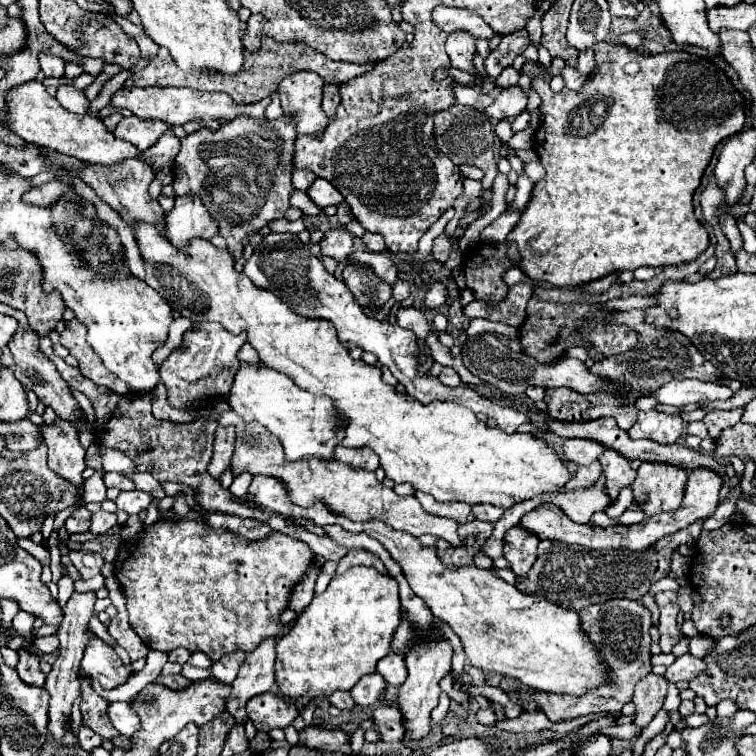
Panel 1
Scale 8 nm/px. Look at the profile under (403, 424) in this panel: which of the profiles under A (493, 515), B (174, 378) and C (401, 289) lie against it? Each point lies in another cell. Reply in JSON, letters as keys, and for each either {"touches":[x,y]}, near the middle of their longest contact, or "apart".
{"A":{"touches":[489,504]},"B":{"touches":[225,328]},"C":"apart"}

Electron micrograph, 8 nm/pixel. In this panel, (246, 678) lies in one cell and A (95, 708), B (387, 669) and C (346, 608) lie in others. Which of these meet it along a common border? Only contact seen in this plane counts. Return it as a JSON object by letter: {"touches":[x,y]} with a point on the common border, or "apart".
{"A":"apart","B":"apart","C":{"touches":[274,664]}}

